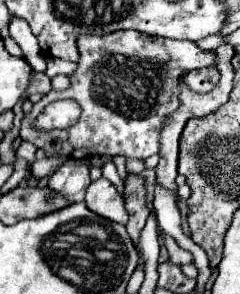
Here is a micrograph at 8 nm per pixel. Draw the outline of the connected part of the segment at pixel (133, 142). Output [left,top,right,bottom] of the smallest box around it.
[20,30,218,160]

